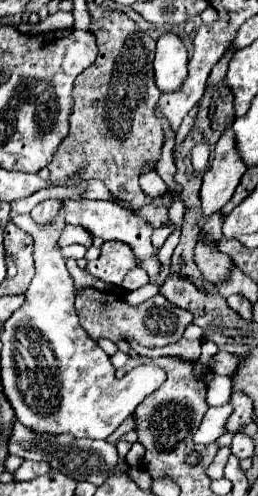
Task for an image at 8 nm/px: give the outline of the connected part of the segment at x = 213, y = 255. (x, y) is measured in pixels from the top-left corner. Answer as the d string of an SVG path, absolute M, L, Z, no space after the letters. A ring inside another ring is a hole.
M201 236L197 238L193 260L195 260L197 268L201 270L203 278L209 280L211 284L225 282L231 274L231 268L235 266L227 254L221 254L219 250L215 250L215 246Z

